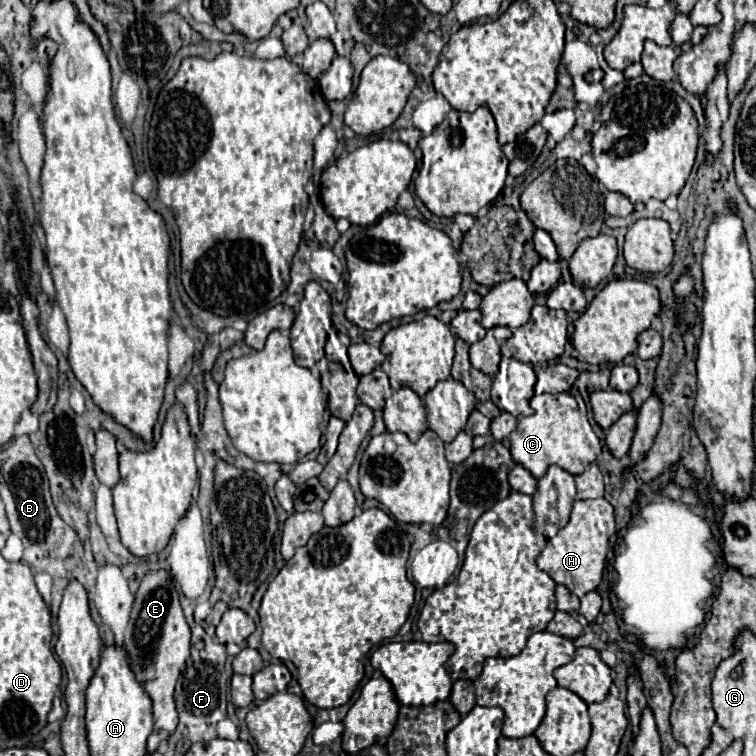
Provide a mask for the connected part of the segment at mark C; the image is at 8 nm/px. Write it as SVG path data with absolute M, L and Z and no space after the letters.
M574 391L562 393L543 393L541 396L533 396L531 408L535 410L531 416L523 416L517 424L517 428L511 432L511 456L517 464L527 468L535 478L545 476L547 468L551 464L567 470L569 474L581 474L585 472L591 462L594 462L602 451L602 442L595 434L587 417L586 405L579 393Z

